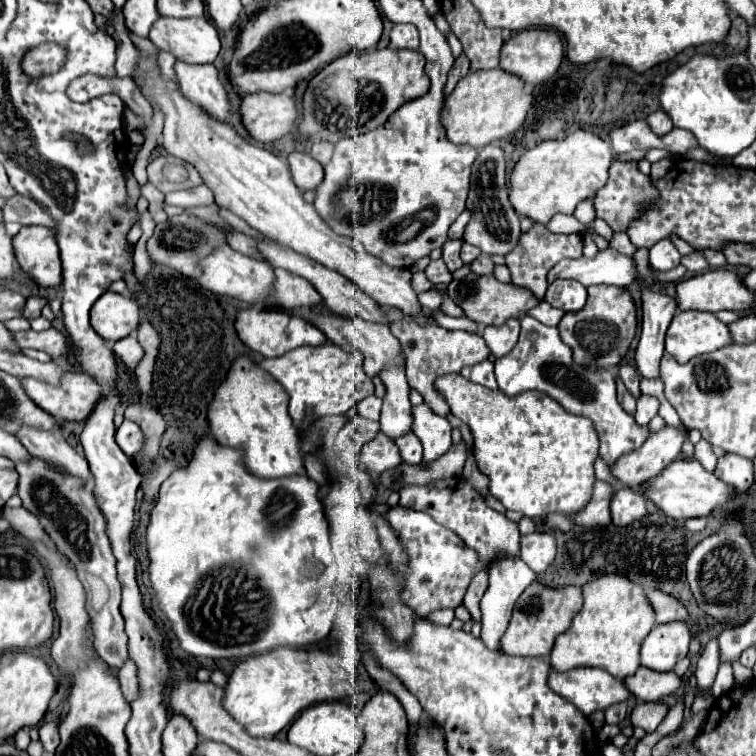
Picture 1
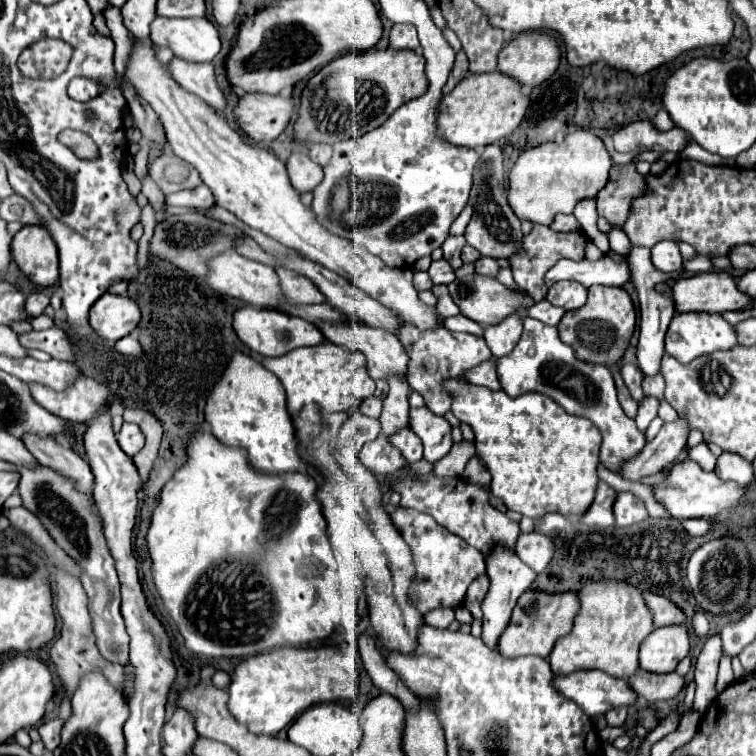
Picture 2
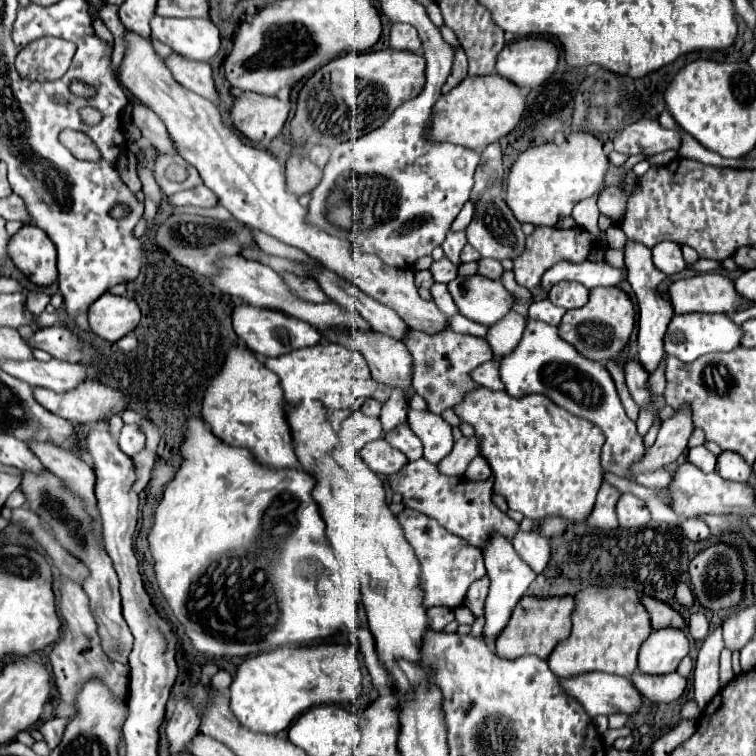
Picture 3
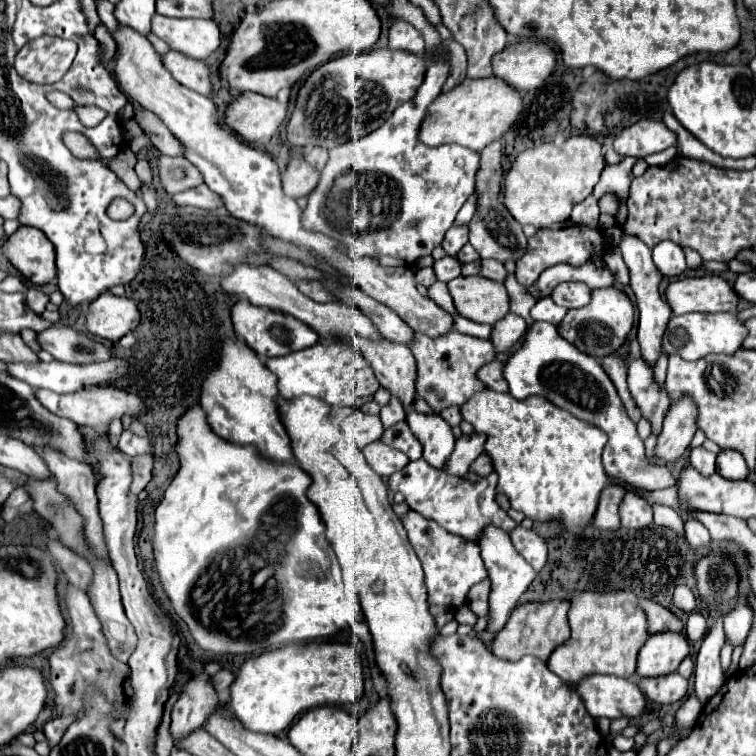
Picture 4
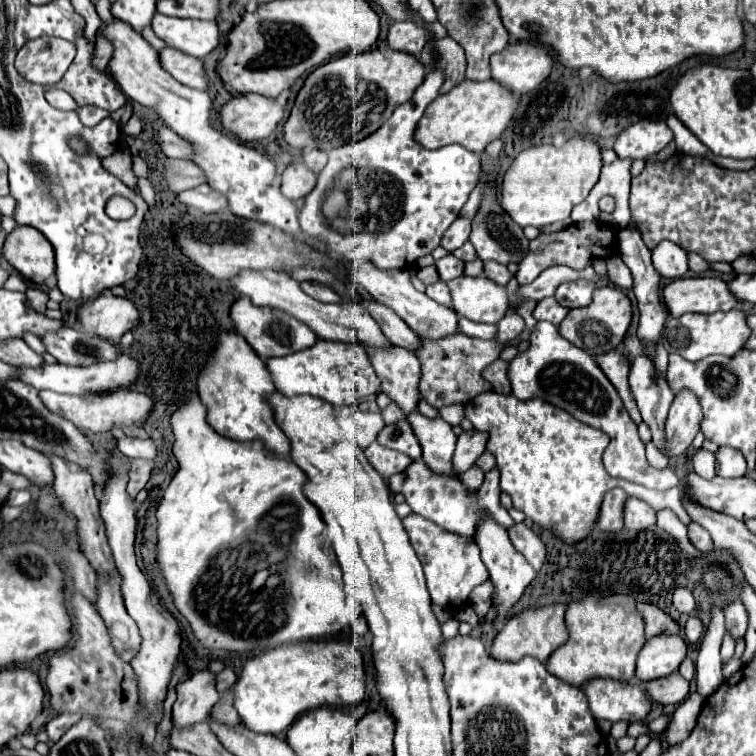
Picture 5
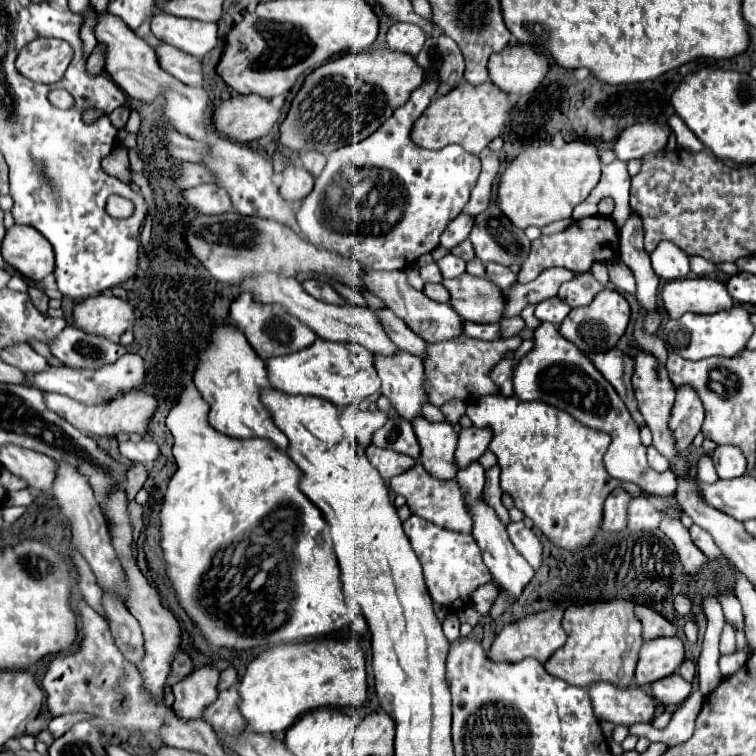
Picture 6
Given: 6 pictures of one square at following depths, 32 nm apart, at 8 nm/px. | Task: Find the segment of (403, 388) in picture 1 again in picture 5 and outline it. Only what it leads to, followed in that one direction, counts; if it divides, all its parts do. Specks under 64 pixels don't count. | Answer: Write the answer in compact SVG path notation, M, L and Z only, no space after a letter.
M390 402L390 406L386 406L382 410L382 418L384 418L384 424L392 424L392 422L398 422L398 420L402 420L406 416L404 416L404 412L400 410L400 406L396 402Z

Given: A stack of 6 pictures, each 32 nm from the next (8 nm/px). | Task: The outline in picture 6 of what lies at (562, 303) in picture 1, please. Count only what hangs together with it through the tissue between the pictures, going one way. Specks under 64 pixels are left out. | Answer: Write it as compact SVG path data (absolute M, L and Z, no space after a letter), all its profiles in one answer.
M578 274L574 280L564 282L560 286L556 296L560 298L560 302L568 304L570 308L578 308L578 306L588 306L594 294L600 290L602 290L602 284L592 274Z

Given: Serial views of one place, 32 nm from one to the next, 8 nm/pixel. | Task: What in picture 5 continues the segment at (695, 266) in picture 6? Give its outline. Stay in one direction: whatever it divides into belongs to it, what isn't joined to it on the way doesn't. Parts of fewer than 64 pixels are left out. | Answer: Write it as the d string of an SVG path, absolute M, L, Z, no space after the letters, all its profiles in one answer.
M688 252L688 266L690 266L692 272L706 272L706 270L710 270L708 262L702 260L696 252Z

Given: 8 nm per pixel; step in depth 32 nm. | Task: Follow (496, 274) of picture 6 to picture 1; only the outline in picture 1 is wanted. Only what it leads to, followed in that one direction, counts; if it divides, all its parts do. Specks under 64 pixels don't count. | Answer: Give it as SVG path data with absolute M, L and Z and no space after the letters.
M480 254L476 262L470 264L470 270L476 274L492 274L492 268L494 268L494 262L486 254Z

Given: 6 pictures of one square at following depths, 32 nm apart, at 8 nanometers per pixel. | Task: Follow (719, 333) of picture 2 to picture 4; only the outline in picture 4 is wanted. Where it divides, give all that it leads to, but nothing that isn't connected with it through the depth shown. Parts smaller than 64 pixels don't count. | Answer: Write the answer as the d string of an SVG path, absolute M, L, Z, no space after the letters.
M724 312L724 314L682 314L672 316L664 334L664 352L666 354L678 354L680 358L692 362L706 354L732 354L742 346L742 338L746 336L746 328L742 322L738 322L736 312Z

